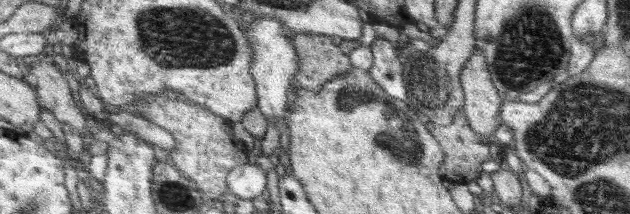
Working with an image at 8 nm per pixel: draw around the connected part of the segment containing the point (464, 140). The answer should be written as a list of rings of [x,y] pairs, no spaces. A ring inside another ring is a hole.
[[[458,113],[450,125],[441,126],[429,122],[426,124],[426,128],[429,129],[431,136],[438,142],[444,154],[439,175],[455,184],[467,184],[469,181],[476,181],[479,175],[483,173],[481,164],[491,160],[490,148],[489,145],[483,143],[480,136],[477,136],[477,133],[471,129],[463,113]]]

